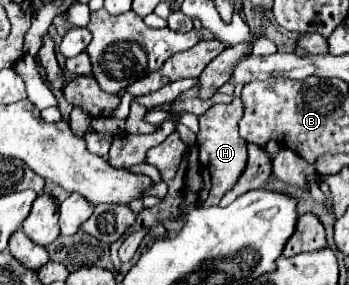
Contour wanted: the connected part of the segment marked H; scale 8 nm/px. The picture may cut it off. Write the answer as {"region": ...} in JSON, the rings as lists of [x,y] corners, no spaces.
{"region":[[[236,96],[230,104],[214,104],[206,114],[200,116],[198,130],[198,148],[200,148],[200,170],[204,176],[204,190],[198,196],[198,206],[216,206],[226,190],[230,190],[238,176],[246,166],[246,146],[238,134],[238,120],[244,114],[244,106],[240,96]]]}

